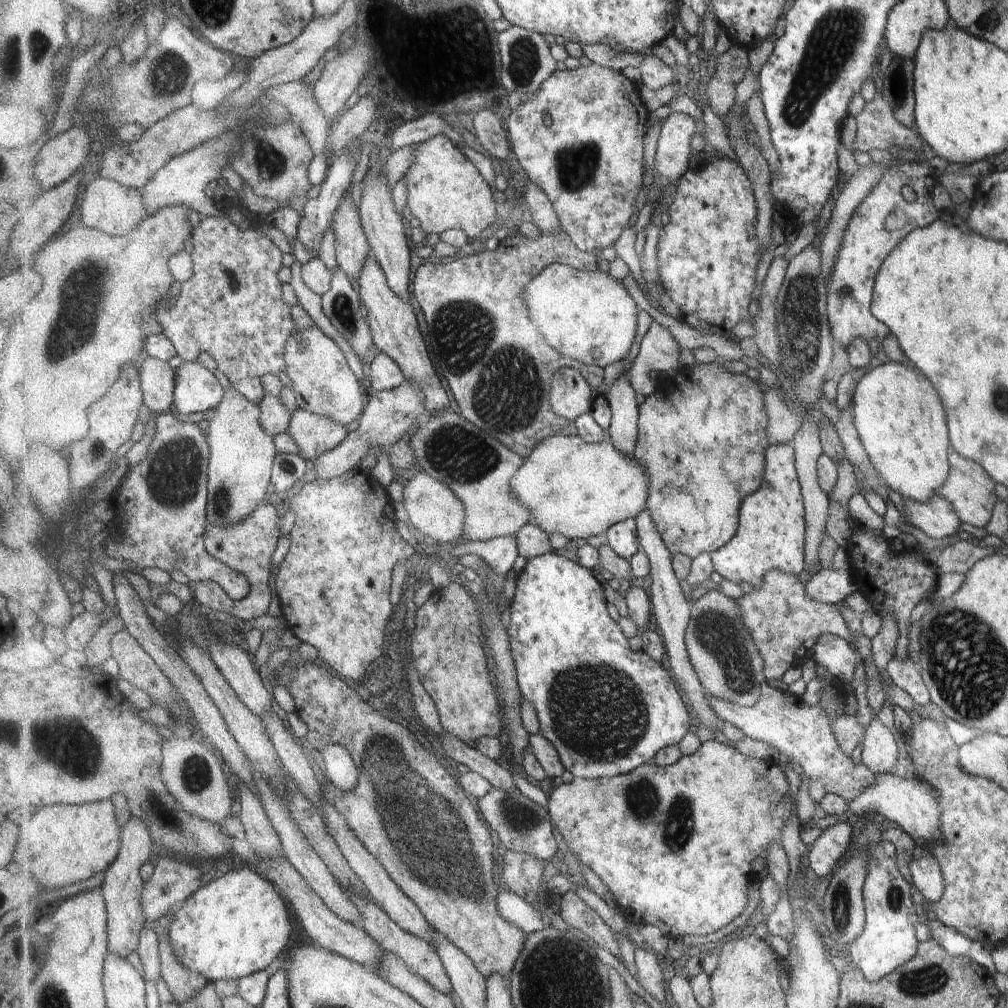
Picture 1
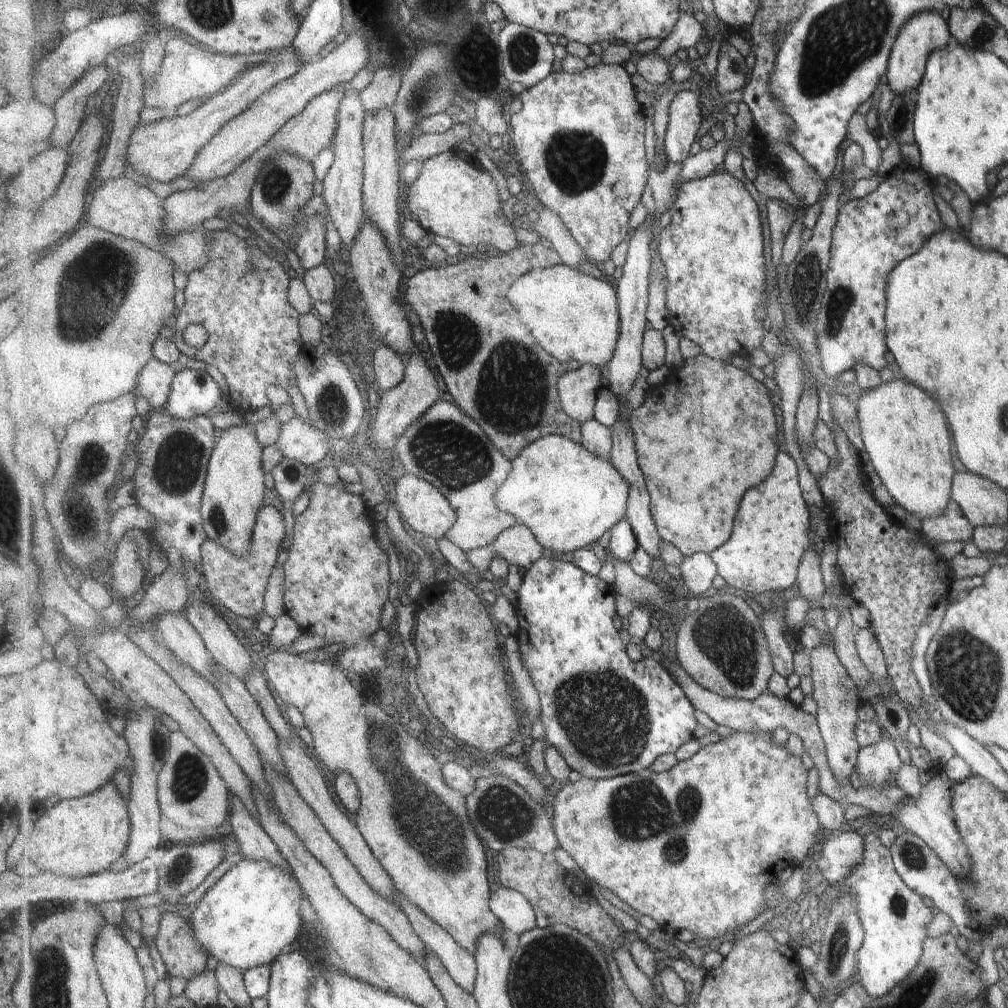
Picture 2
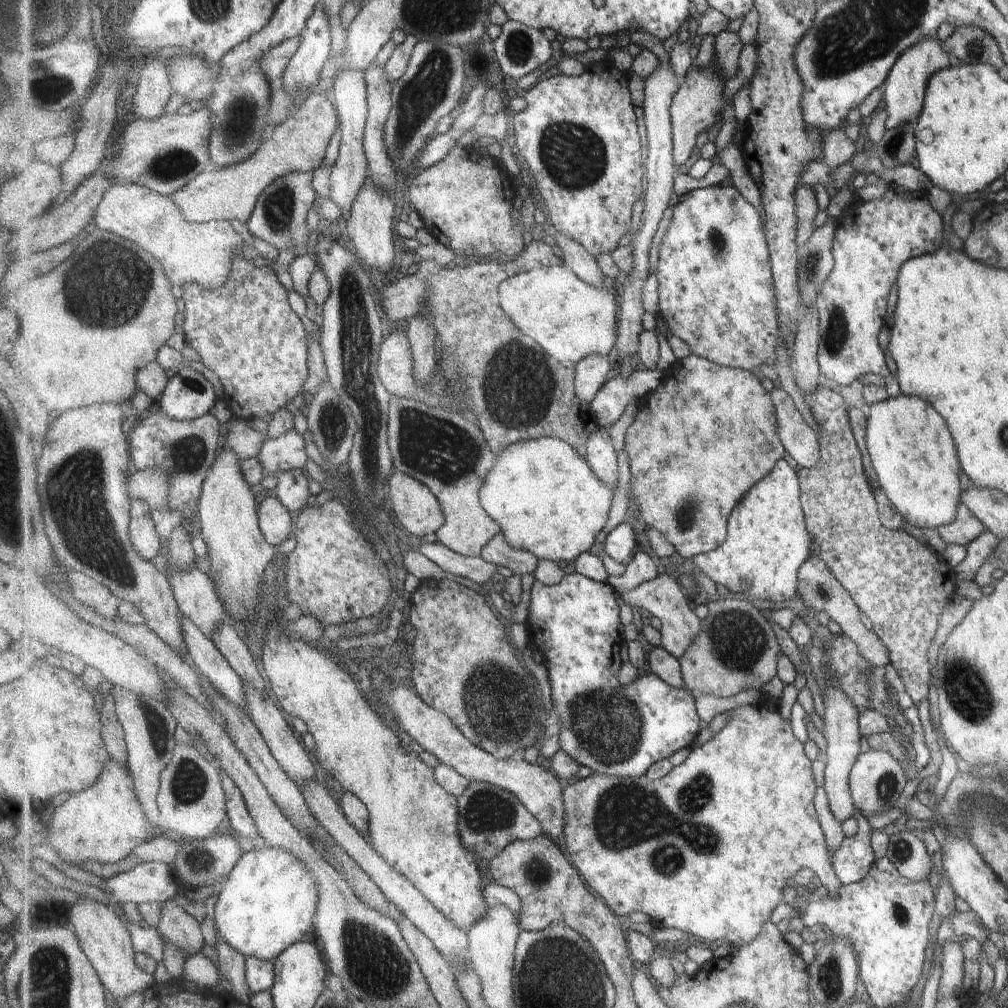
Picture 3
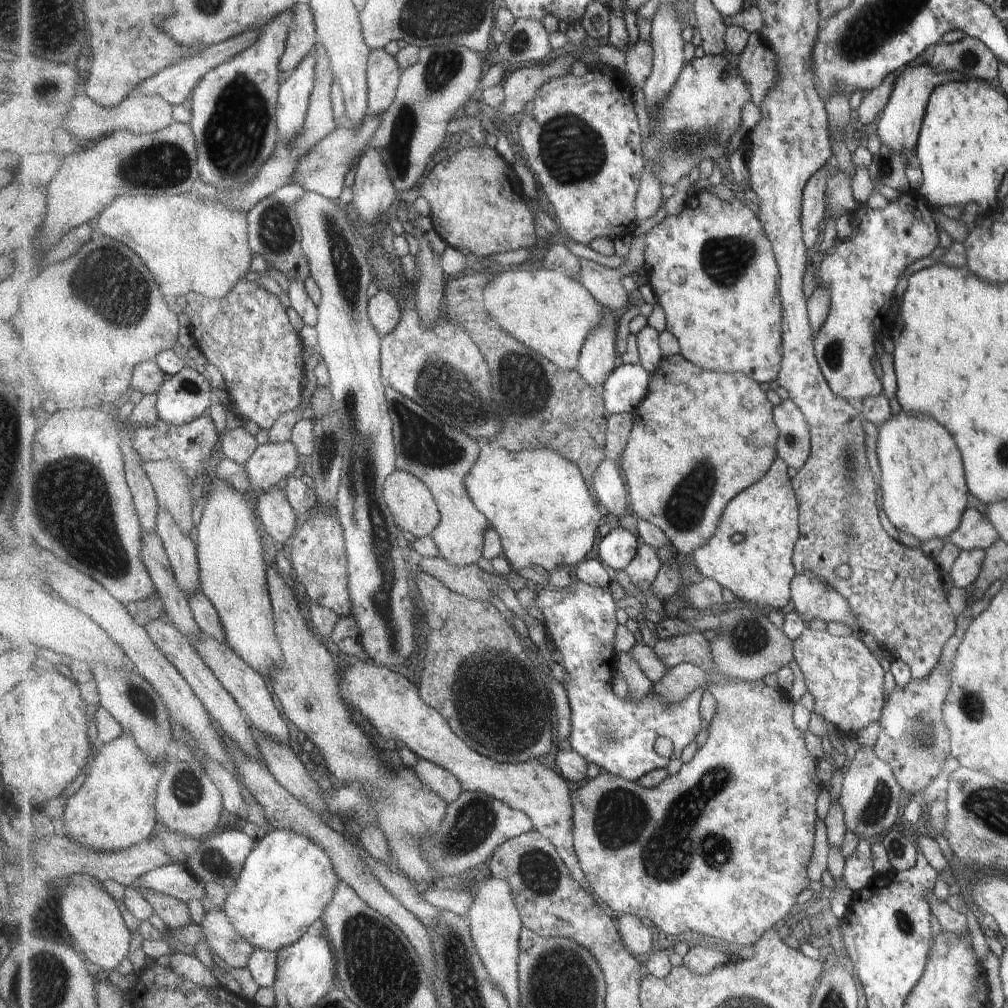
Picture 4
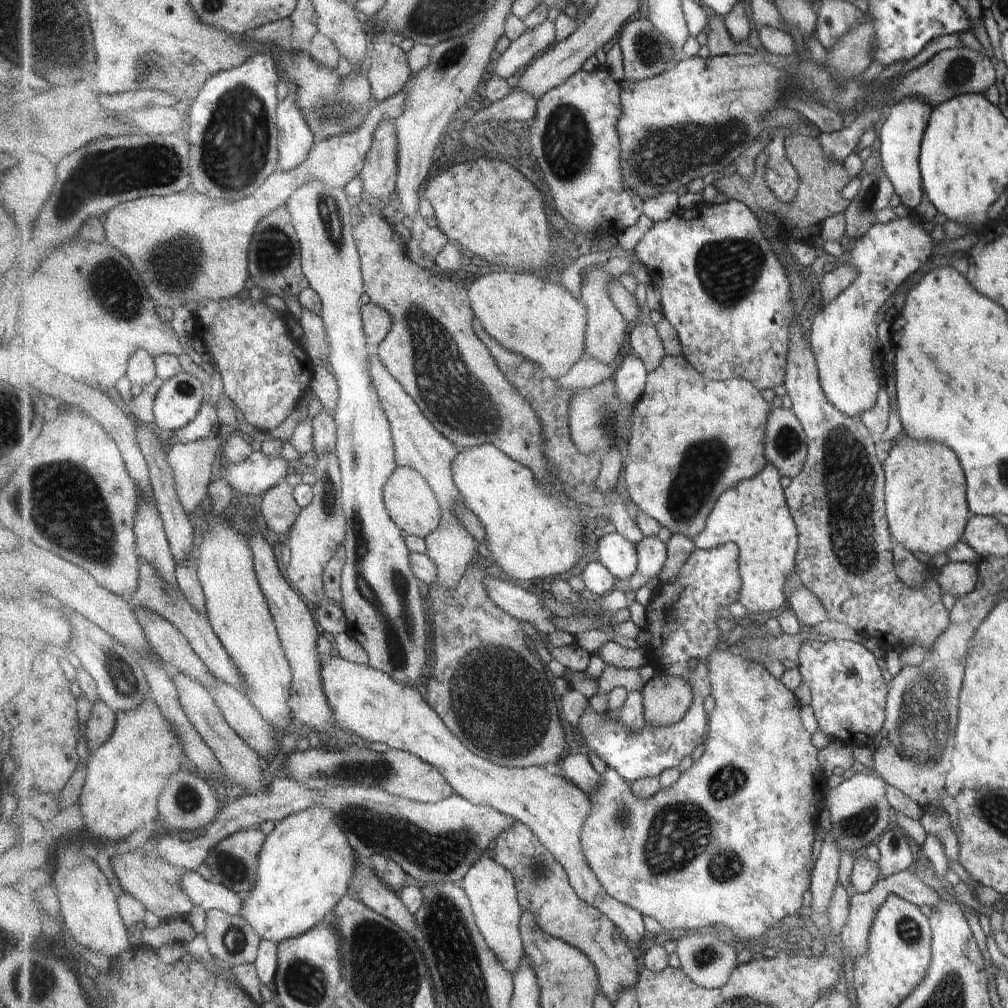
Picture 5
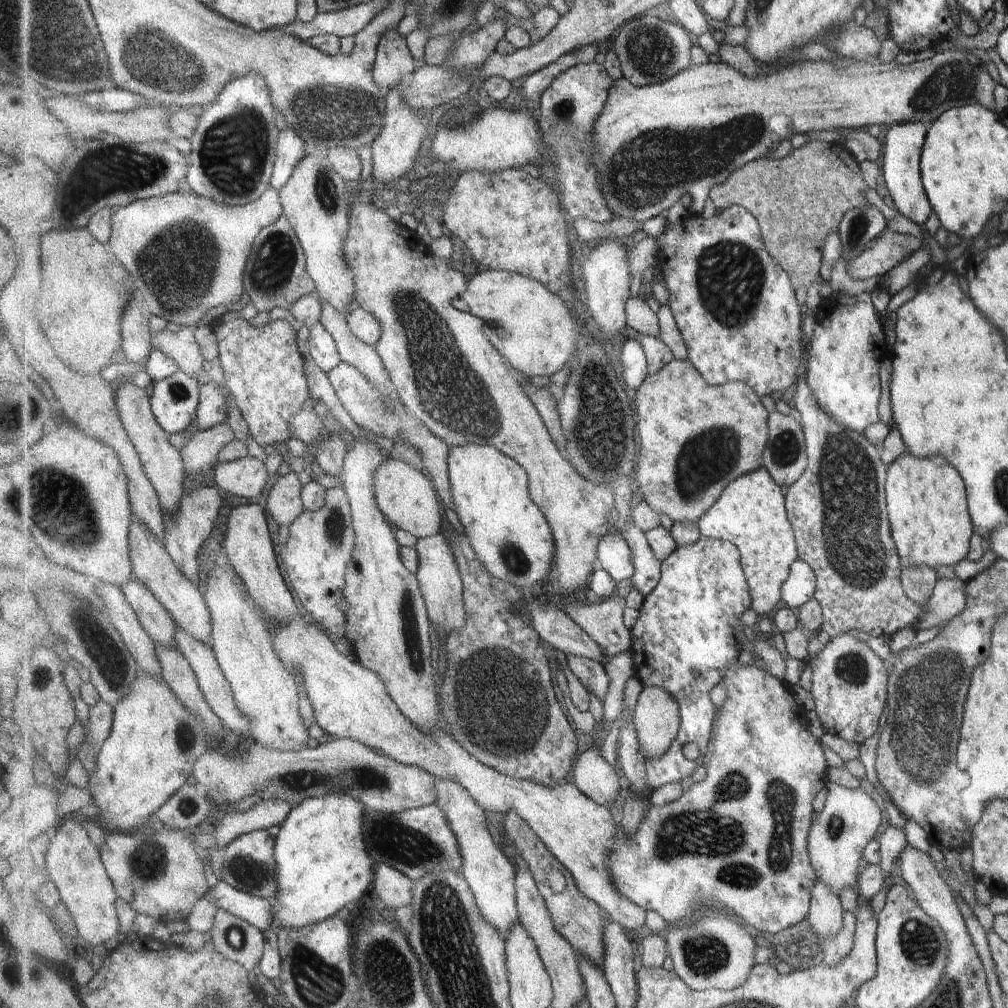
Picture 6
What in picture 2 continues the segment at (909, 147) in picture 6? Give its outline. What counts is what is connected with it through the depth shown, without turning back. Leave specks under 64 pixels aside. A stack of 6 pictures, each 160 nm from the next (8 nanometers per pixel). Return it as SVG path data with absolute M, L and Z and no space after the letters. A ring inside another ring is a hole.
M919 13L904 23L902 29L896 34L882 79L889 85L891 92L902 95L914 91L923 76L925 61L929 53L944 49L948 44L948 39L946 22L943 22L937 13Z

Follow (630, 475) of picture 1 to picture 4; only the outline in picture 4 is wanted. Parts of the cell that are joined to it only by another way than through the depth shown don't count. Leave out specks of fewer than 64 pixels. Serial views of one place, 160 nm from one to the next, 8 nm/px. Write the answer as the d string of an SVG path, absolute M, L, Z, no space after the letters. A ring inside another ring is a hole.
M483 441L478 461L466 476L465 486L475 506L486 514L492 527L499 533L504 550L502 554L511 570L517 572L543 567L549 571L563 564L578 565L595 548L601 522L595 493L587 486L582 470L557 451L537 449L514 453L493 442Z

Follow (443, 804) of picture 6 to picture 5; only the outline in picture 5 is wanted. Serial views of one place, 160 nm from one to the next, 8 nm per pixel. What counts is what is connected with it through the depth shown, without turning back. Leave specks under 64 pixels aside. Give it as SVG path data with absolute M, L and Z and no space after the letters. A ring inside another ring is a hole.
M486 853L469 868L460 886L466 890L473 904L478 927L486 938L487 944L495 951L503 966L514 976L526 952L520 930L524 908L519 902L518 888L512 872L498 863L491 853Z

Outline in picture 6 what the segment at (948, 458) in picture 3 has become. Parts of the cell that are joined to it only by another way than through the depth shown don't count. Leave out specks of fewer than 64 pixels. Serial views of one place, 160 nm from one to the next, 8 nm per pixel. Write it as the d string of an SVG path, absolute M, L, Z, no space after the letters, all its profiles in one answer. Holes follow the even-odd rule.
M907 453L897 457L886 468L884 498L889 516L891 538L900 561L911 567L926 566L936 572L937 566L953 565L965 560L970 536L974 533L967 509L964 484L957 471L939 455L914 457Z

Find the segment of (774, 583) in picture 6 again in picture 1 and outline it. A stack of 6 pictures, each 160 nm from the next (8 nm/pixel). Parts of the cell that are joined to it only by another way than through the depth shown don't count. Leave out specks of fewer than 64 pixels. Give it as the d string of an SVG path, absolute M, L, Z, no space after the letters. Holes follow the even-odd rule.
M789 443L771 445L766 454L766 476L762 482L762 487L743 501L742 509L740 510L738 533L731 542L710 553L715 570L732 583L741 584L741 582L747 582L755 589L763 586L766 574L773 569L785 571L788 575L801 574L806 568L805 545L807 527L804 494L798 475L798 467L796 466L794 446Z

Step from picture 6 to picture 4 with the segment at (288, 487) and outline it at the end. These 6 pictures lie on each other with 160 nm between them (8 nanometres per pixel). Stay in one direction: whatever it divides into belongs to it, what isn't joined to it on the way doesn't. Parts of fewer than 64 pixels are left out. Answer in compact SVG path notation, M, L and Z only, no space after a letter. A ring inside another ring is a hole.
M274 487L264 493L259 497L256 503L256 511L263 524L263 531L269 534L273 541L277 540L277 547L279 547L279 542L287 542L291 536L295 533L295 512L294 506L289 500L286 490L280 489L279 487Z

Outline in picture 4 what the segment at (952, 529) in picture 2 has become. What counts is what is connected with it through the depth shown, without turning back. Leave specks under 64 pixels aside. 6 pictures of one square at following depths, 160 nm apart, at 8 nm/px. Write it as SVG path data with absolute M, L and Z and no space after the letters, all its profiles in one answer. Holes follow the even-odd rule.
M968 506L961 513L959 524L950 532L946 542L954 544L960 551L979 549L984 551L998 539L998 534L983 513Z

